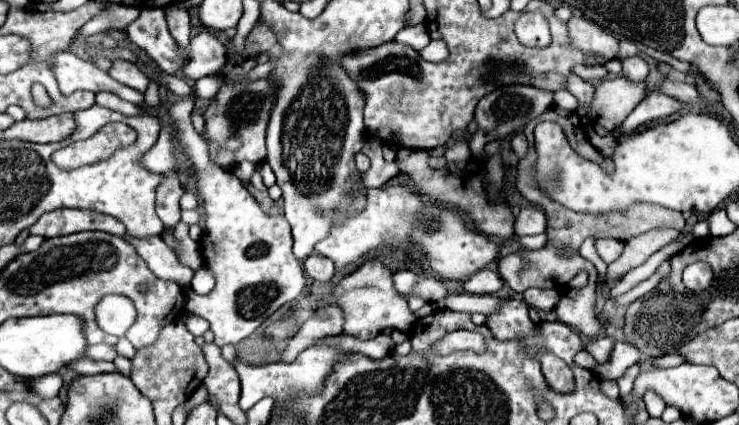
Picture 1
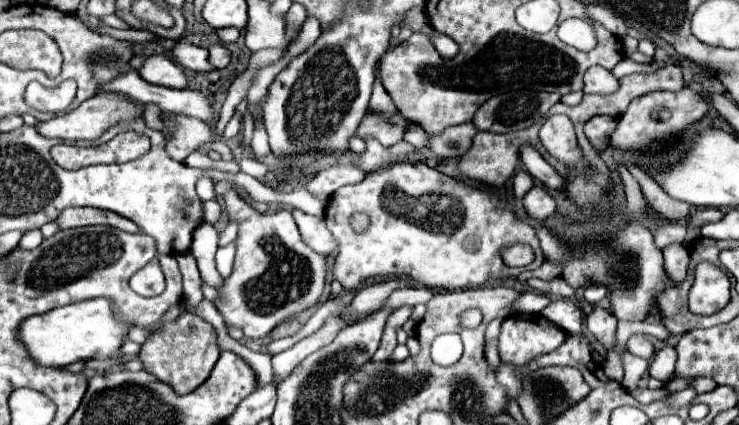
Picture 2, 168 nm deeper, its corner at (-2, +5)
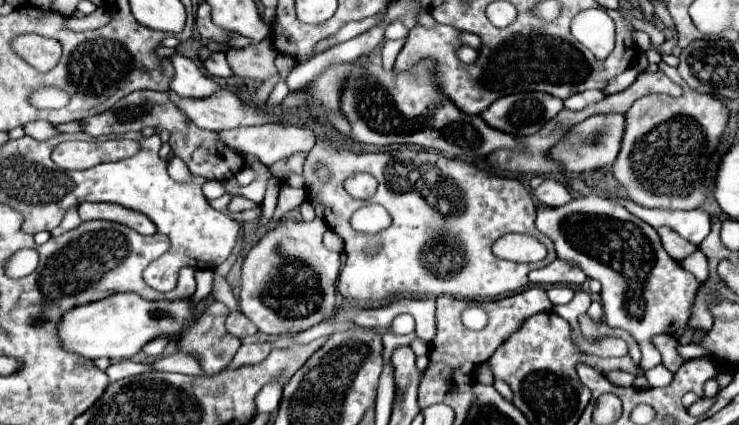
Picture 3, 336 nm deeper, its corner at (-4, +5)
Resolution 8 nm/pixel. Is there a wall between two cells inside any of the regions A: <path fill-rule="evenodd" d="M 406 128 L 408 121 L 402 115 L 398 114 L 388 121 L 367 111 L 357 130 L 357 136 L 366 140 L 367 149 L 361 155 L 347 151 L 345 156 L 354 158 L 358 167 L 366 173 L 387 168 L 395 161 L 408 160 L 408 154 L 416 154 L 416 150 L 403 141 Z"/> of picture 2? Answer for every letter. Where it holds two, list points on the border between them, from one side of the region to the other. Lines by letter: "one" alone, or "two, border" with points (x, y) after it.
A: two, border (365, 139), (368, 137), (375, 138), (384, 146), (391, 146), (402, 141)

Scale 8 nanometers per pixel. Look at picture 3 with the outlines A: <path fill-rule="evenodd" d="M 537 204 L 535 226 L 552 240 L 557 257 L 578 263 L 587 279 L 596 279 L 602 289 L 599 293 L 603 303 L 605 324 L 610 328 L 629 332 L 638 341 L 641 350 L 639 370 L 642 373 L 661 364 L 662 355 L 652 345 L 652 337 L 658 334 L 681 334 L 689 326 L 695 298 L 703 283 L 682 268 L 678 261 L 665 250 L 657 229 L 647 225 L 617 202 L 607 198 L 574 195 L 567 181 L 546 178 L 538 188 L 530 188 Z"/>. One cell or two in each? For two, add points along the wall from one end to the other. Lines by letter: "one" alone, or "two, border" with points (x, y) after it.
A: two, border (575, 195), (564, 205), (550, 206), (537, 204)

